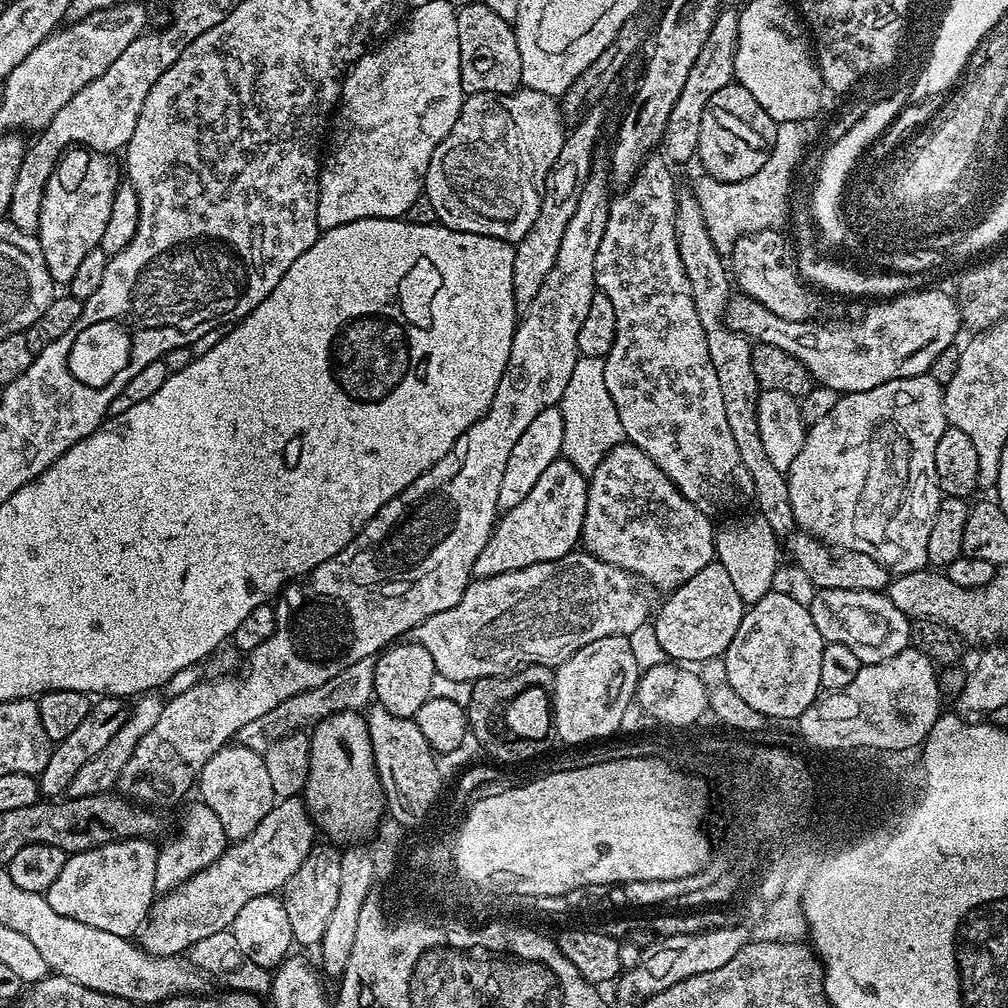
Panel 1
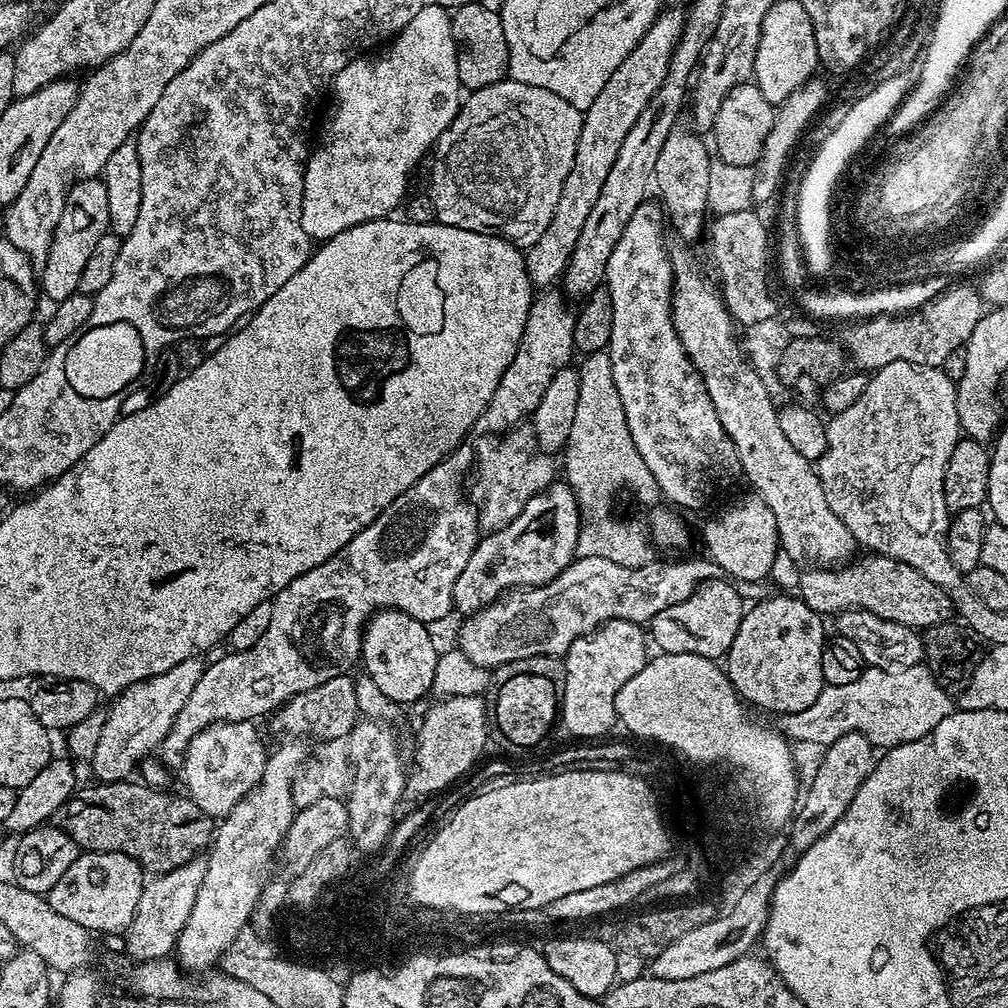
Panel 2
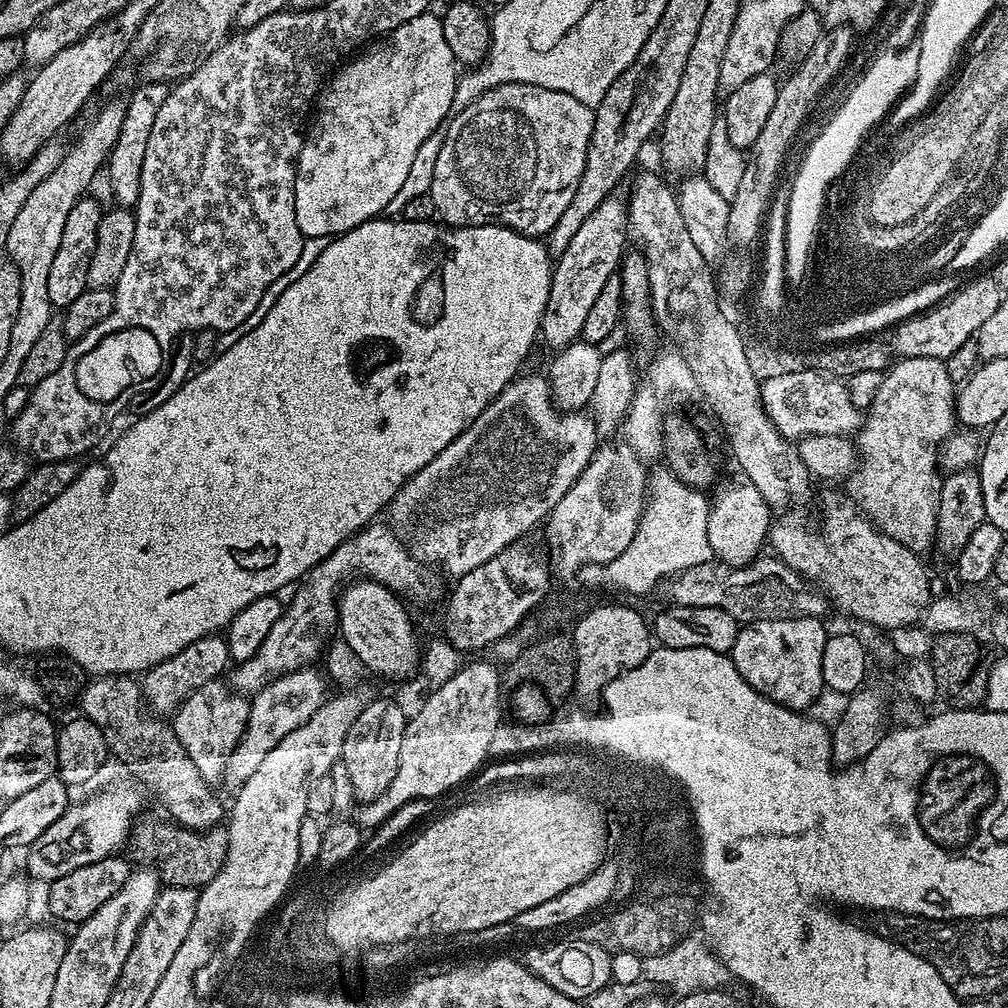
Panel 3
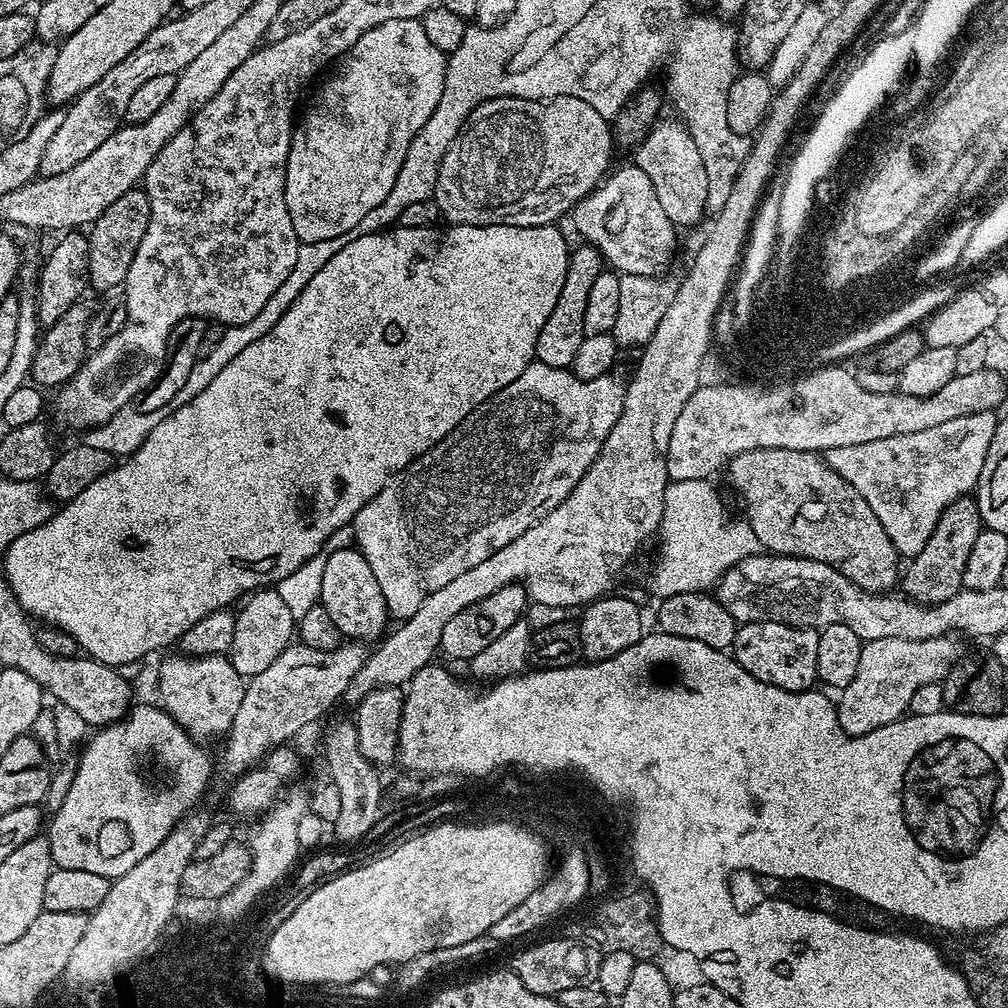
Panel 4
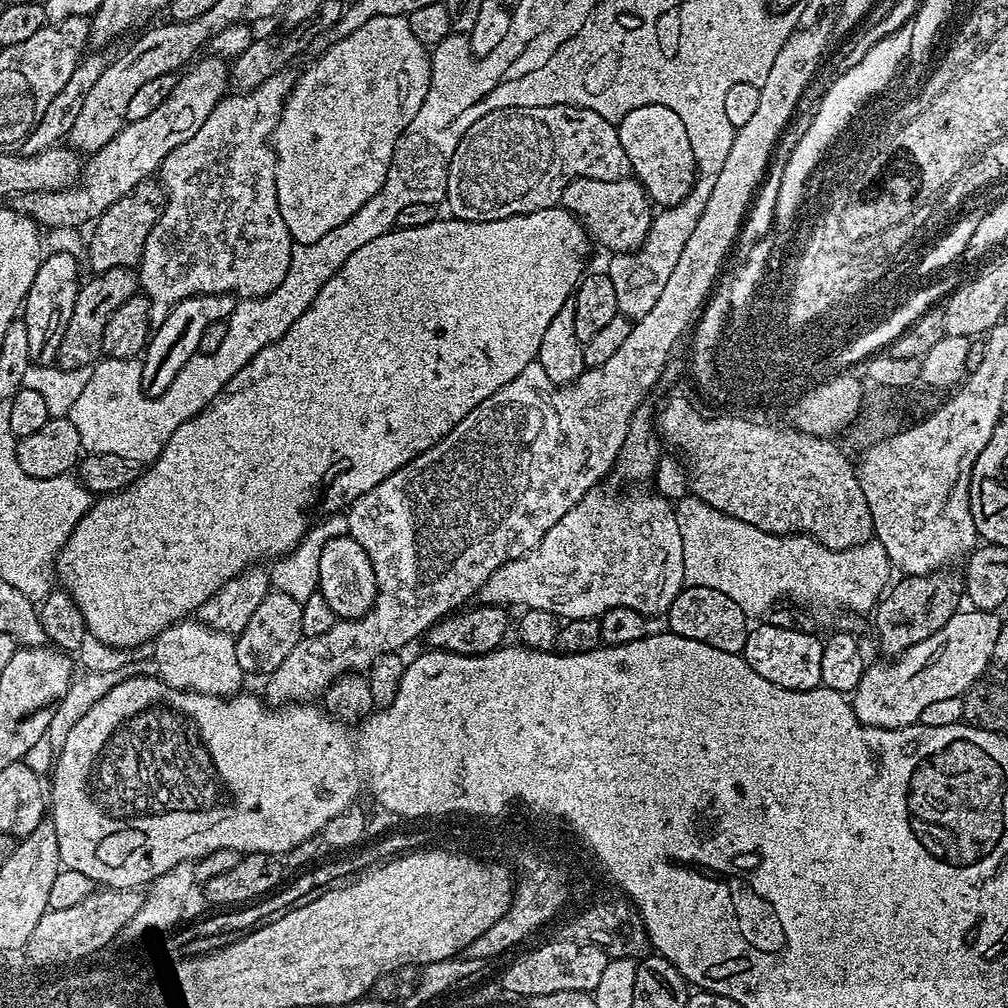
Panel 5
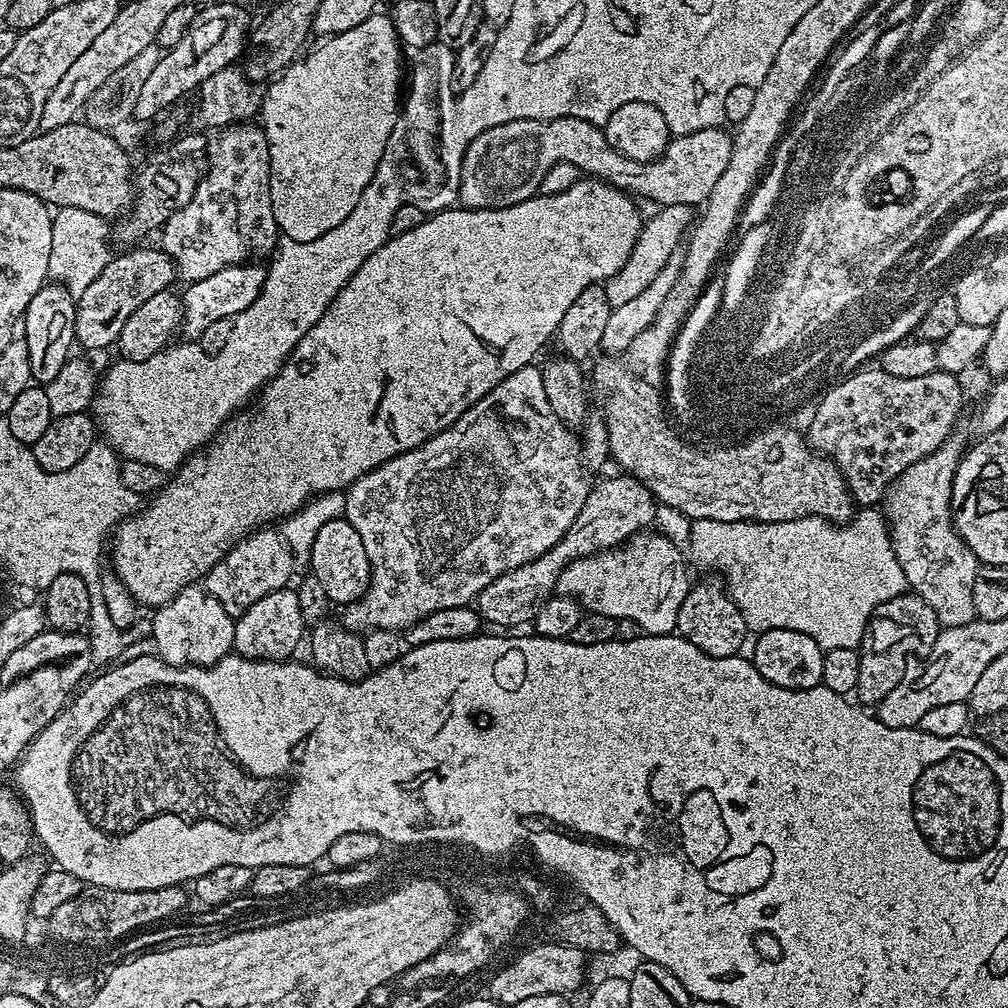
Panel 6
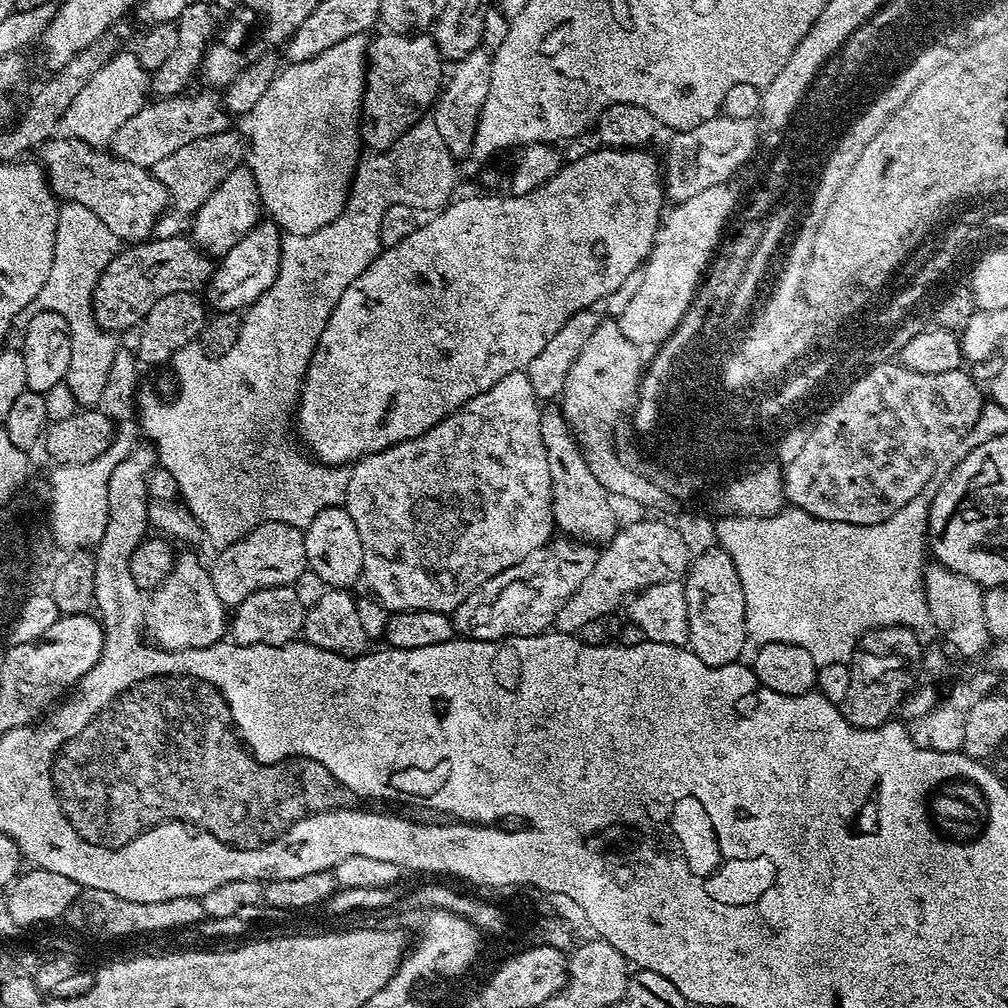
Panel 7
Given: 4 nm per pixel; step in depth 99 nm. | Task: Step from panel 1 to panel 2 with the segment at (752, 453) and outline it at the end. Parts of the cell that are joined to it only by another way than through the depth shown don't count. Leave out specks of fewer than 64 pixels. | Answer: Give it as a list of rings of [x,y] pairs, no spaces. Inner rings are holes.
[[[677,126],[670,130],[670,138],[666,138],[666,146],[662,146],[662,154],[658,154],[658,166],[654,177],[655,191],[660,191],[658,197],[662,205],[667,223],[684,240],[696,240],[700,235],[705,235],[706,220],[704,224],[704,215],[709,215],[708,195],[710,194],[710,162],[713,157],[710,155],[710,148],[703,144],[701,137],[697,135],[691,127]]]

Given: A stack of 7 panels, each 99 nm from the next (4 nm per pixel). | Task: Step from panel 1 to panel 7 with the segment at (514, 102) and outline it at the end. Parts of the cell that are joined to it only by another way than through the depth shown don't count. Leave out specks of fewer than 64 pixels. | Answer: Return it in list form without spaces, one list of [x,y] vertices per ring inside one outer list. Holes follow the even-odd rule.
[[[721,114],[694,126],[685,132],[676,132],[668,144],[668,164],[666,160],[666,196],[669,201],[681,202],[702,194],[702,190],[710,190],[710,186],[727,184],[732,175],[751,158],[760,144],[761,125],[753,118],[730,118]]]

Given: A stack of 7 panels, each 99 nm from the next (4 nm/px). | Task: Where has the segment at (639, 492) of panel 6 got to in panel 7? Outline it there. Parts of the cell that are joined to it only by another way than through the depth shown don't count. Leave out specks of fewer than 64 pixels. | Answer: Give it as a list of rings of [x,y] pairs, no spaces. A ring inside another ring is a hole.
[[[553,538],[544,544],[534,554],[526,554],[522,562],[502,570],[502,574],[494,574],[466,602],[462,602],[451,613],[452,624],[456,627],[457,633],[461,637],[470,640],[507,640],[513,636],[537,636],[539,632],[549,631],[555,622],[555,616],[562,606],[566,605],[566,600],[570,598],[583,579],[590,574],[594,568],[598,555],[598,548],[595,543],[577,542],[572,538]]]

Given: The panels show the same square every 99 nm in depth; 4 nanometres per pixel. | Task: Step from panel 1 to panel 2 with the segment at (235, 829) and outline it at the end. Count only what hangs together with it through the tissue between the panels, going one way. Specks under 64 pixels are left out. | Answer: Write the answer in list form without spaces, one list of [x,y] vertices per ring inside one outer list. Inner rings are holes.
[[[250,720],[212,724],[202,730],[188,747],[184,763],[187,795],[206,815],[213,818],[229,816],[245,796],[258,787],[269,753],[256,733],[257,725]]]

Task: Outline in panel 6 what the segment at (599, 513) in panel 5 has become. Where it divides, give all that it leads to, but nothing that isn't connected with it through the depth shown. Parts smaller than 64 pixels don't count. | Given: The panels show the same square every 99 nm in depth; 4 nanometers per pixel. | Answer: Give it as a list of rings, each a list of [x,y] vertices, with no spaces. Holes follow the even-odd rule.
[[[641,530],[630,540],[615,547],[605,548],[593,556],[583,556],[568,564],[566,570],[558,578],[555,591],[561,597],[568,597],[581,605],[585,613],[597,612],[610,615],[618,620],[638,622],[641,633],[649,636],[670,636],[676,632],[678,610],[682,610],[682,602],[690,587],[688,568],[684,565],[684,556],[680,548],[668,536],[659,536],[653,530]]]

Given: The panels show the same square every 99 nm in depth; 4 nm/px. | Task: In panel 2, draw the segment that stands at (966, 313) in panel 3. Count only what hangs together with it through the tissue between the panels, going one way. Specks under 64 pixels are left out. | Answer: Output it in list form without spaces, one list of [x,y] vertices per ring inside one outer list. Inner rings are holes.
[[[968,284],[948,288],[932,301],[921,303],[918,310],[907,314],[875,316],[849,323],[844,332],[842,347],[847,359],[857,369],[875,370],[890,366],[890,362],[910,362],[920,368],[940,368],[967,344],[974,326],[978,326],[986,311],[986,303],[979,291]]]

